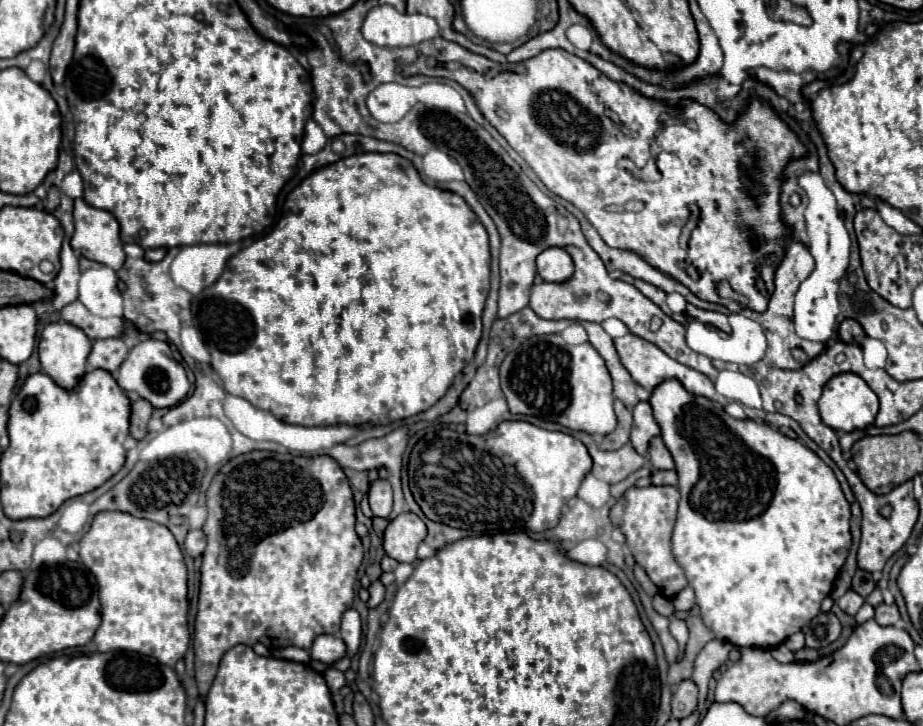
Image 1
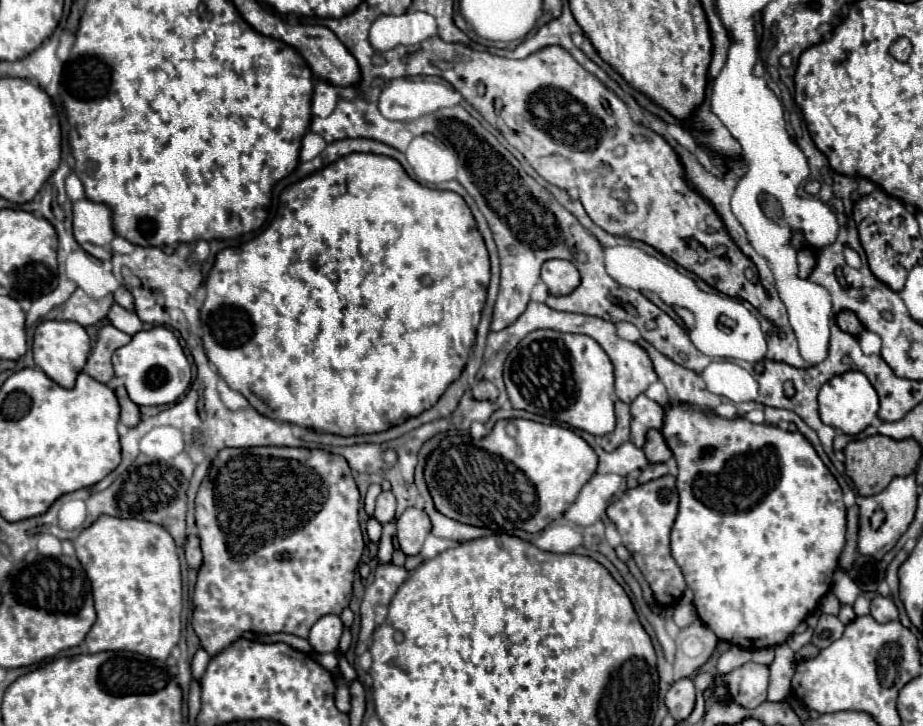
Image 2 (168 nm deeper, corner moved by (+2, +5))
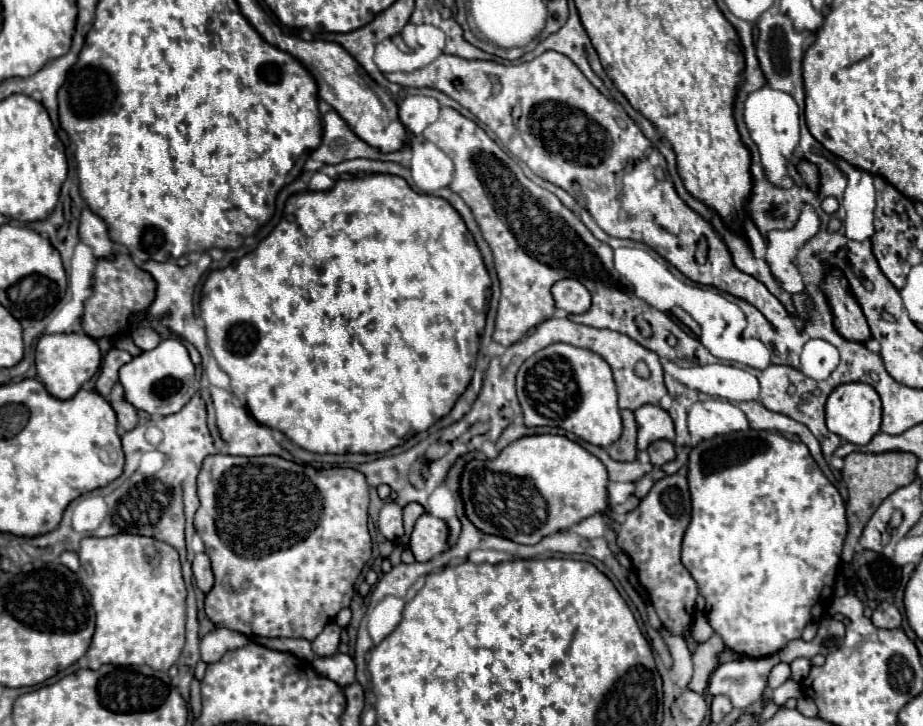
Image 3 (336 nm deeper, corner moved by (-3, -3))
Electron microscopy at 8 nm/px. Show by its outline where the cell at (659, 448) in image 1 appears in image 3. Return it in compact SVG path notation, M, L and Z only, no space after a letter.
M655 441L655 443L651 443L651 447L647 449L647 453L649 453L651 463L655 467L661 467L663 463L675 459L675 447L669 441Z

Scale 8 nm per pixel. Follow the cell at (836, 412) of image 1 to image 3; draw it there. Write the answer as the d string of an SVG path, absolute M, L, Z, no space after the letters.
M845 383L839 385L827 399L827 427L831 433L839 435L841 439L855 443L855 445L867 445L877 433L881 425L881 401L877 391L867 383Z

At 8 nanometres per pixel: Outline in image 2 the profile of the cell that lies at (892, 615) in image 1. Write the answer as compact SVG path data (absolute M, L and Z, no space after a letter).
M876 595L872 599L872 605L870 605L870 615L878 621L878 623L888 623L888 621L894 621L898 619L898 609L894 605L894 601L890 597L882 597L882 595Z

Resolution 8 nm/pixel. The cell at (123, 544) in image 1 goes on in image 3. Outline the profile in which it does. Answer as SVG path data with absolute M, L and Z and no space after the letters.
M121 533L121 535L115 535L115 537L85 537L81 541L81 549L79 549L79 561L81 561L81 569L79 569L79 579L81 583L87 587L89 595L91 595L91 605L95 609L95 635L93 635L93 641L91 641L91 647L87 649L87 659L89 659L89 669L99 669L101 665L105 663L111 663L111 665L149 665L157 671L167 671L181 655L181 649L185 645L185 597L187 597L187 591L185 591L185 581L181 577L181 565L179 565L179 555L177 551L167 545L167 543L161 543L153 537L143 537L143 535L127 535L127 533Z

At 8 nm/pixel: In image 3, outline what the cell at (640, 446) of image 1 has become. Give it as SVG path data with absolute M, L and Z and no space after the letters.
M659 405L639 407L635 411L635 419L639 425L639 437L637 437L637 449L639 451L645 451L653 441L659 441L659 439L675 441L673 419Z

